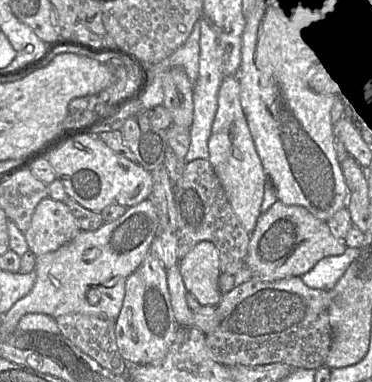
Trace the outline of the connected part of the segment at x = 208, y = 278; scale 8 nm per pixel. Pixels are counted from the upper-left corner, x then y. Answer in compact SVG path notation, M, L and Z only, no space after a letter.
M209 241L196 244L178 263L186 290L202 306L217 306L222 293L219 289L219 255Z

